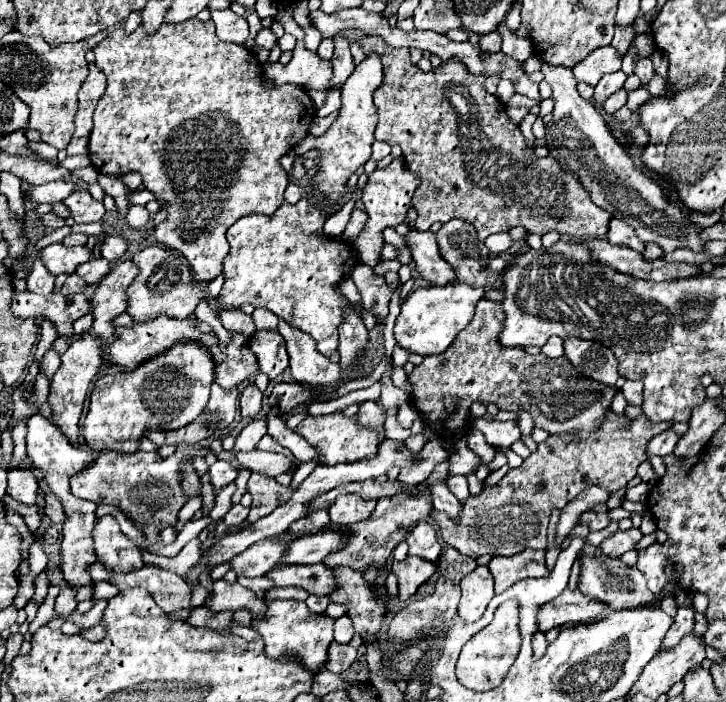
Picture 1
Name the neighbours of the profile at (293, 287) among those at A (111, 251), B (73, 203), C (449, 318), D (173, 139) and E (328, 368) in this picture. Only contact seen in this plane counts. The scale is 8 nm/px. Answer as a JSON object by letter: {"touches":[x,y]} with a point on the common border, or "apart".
{"A":"apart","B":"apart","C":"apart","D":{"touches":[235,222]},"E":{"touches":[307,334]}}

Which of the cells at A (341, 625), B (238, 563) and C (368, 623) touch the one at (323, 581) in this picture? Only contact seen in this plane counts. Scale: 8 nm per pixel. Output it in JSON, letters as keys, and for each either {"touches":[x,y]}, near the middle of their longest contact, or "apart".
{"A":"apart","B":{"touches":[273,568]},"C":{"touches":[335,581]}}

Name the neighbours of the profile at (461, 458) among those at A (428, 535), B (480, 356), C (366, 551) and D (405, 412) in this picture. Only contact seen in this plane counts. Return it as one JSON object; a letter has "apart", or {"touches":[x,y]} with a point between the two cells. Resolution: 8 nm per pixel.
{"A":"apart","B":{"touches":[459,432]},"C":{"touches":[449,467]},"D":"apart"}

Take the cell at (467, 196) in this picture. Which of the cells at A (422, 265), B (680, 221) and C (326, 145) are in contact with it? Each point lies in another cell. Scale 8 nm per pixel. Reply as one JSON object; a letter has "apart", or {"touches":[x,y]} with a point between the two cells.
{"A":{"touches":[421,230]},"B":{"touches":[581,184]},"C":{"touches":[377,89]}}

